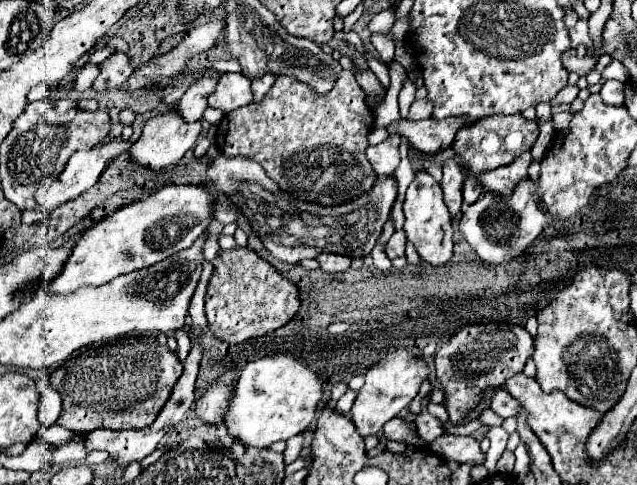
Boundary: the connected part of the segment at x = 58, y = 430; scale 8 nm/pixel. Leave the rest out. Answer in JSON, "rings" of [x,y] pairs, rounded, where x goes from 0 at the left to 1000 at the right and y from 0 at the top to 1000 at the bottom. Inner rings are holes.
{"rings":[[[80,876],[80,880],[68,880],[61,889],[61,901],[74,913],[93,913],[93,909],[108,909],[111,901],[118,901],[115,889],[105,889],[102,880],[96,876]]]}

